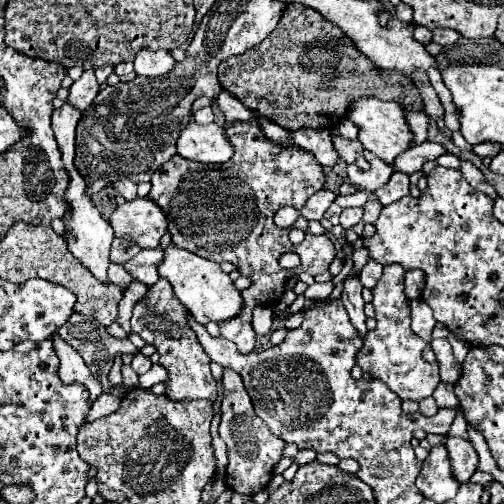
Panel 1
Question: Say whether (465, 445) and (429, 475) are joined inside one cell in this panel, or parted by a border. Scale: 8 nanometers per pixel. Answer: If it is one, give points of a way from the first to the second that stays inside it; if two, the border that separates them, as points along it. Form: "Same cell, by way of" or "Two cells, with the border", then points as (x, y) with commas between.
Two cells, with the border (445, 443), (448, 454), (450, 455), (452, 474), (454, 474), (454, 476), (456, 477), (458, 485)

